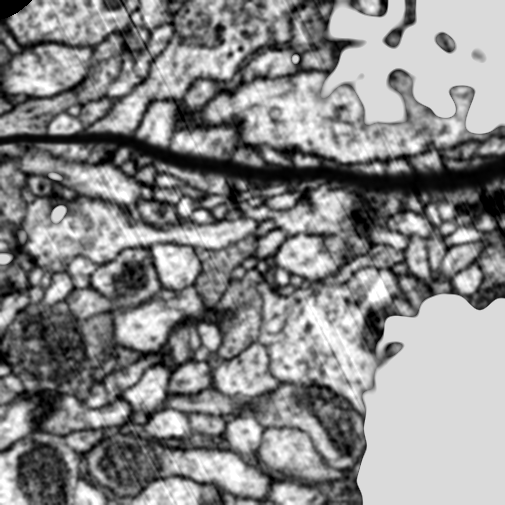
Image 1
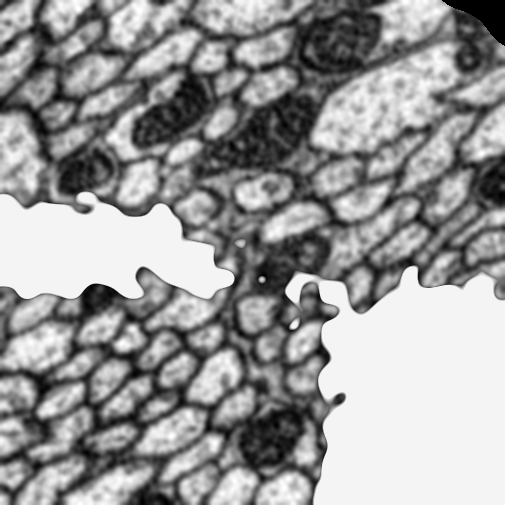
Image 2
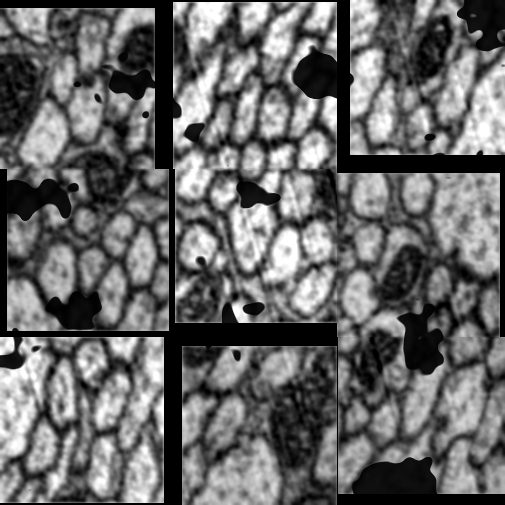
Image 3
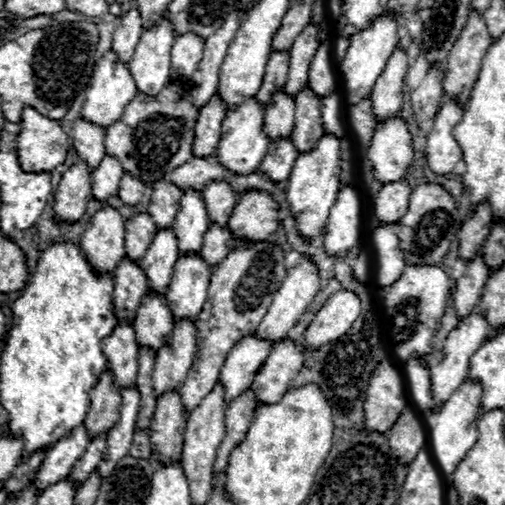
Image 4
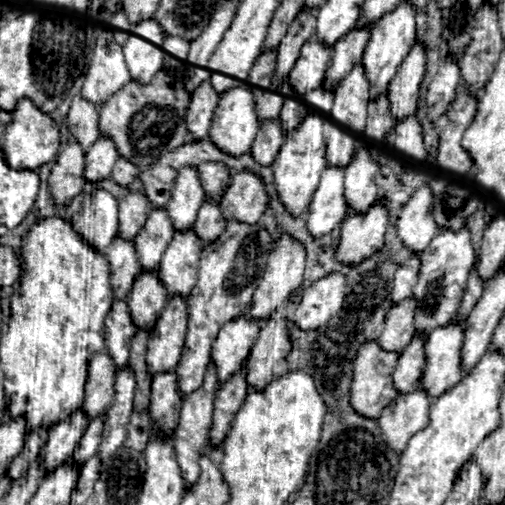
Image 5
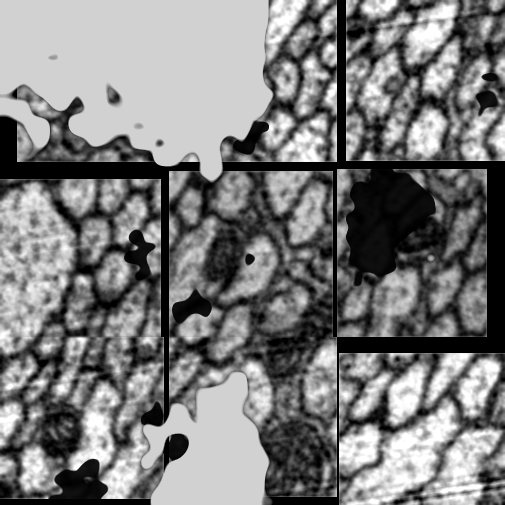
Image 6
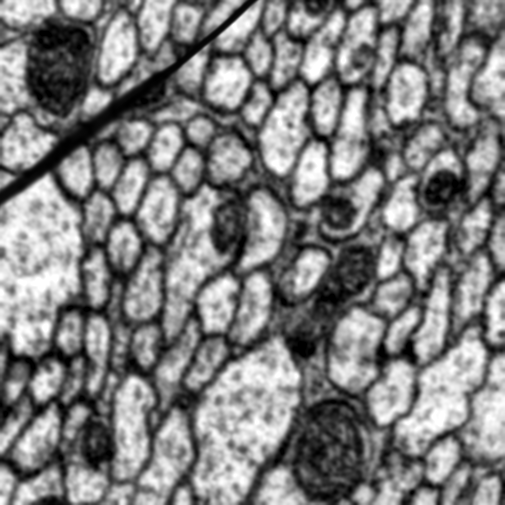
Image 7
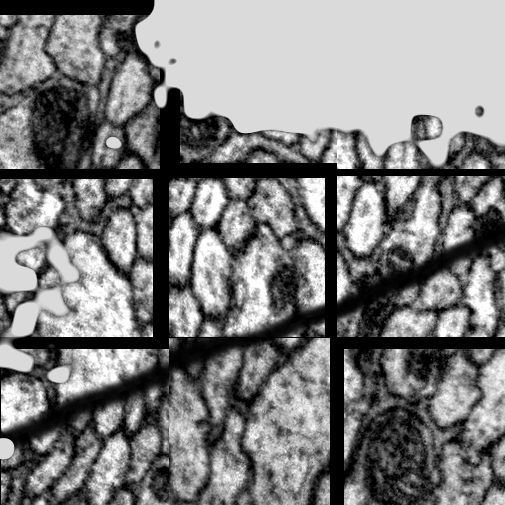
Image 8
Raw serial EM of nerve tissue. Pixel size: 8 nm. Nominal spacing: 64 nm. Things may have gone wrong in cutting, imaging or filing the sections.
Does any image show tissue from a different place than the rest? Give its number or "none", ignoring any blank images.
1

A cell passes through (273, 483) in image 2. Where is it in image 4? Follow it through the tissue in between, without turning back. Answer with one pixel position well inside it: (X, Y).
(113, 87)

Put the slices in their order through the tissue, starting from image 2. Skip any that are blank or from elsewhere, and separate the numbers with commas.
2, 3, 4, 5, 6, 7, 8

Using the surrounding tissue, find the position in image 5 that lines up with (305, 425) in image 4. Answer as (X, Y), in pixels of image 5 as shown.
(292, 420)

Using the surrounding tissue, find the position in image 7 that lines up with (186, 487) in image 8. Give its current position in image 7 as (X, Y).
(129, 456)

